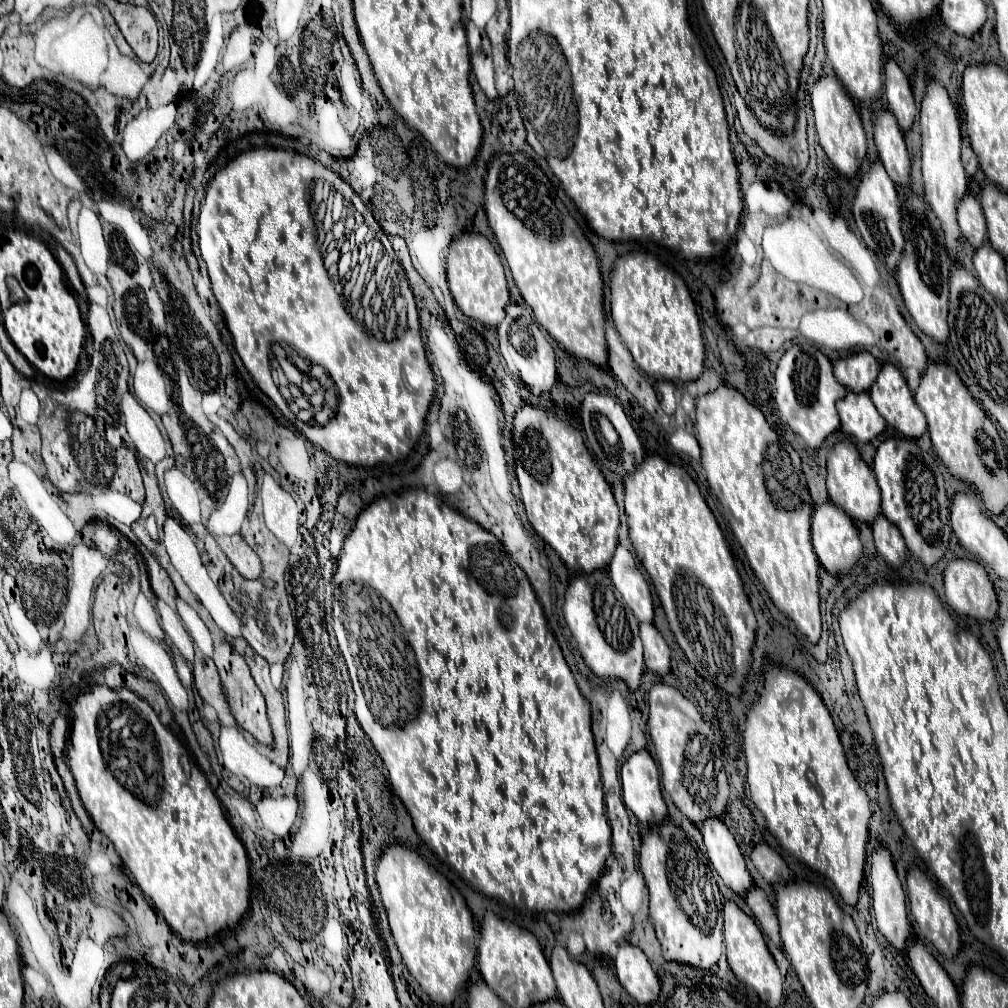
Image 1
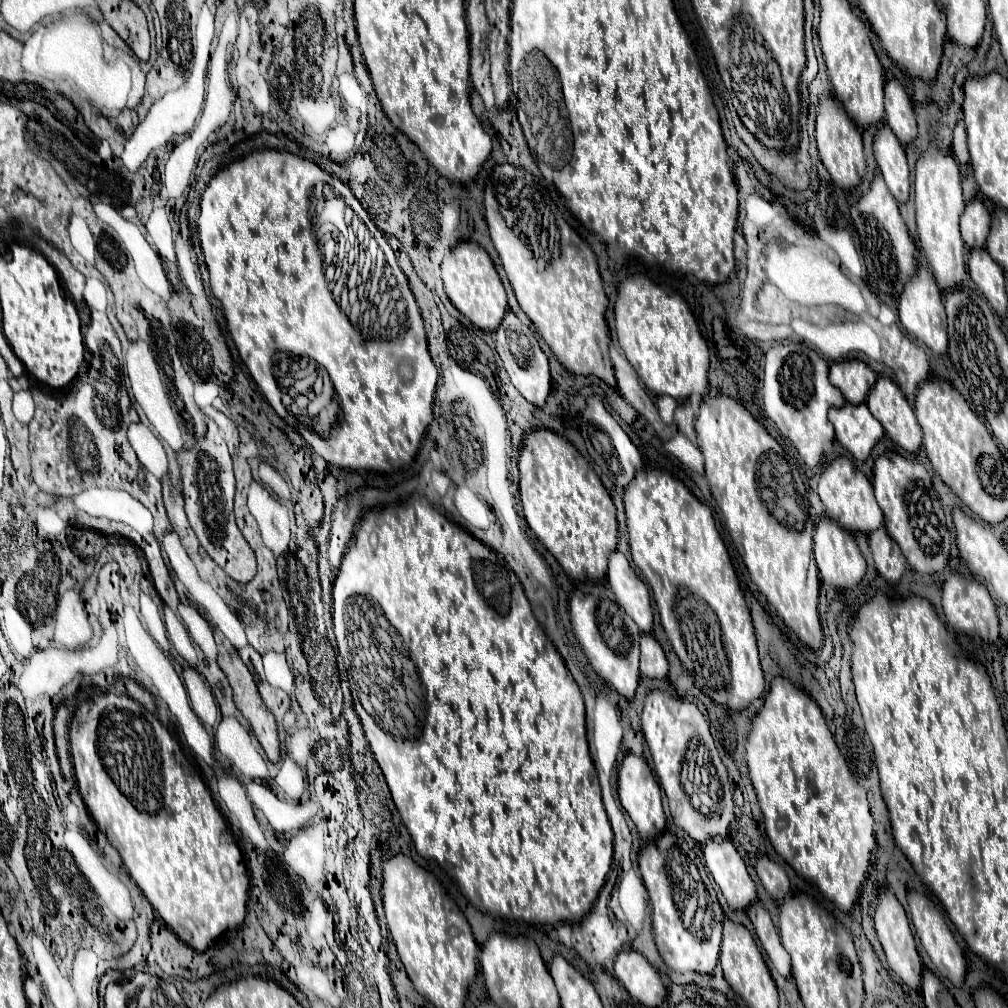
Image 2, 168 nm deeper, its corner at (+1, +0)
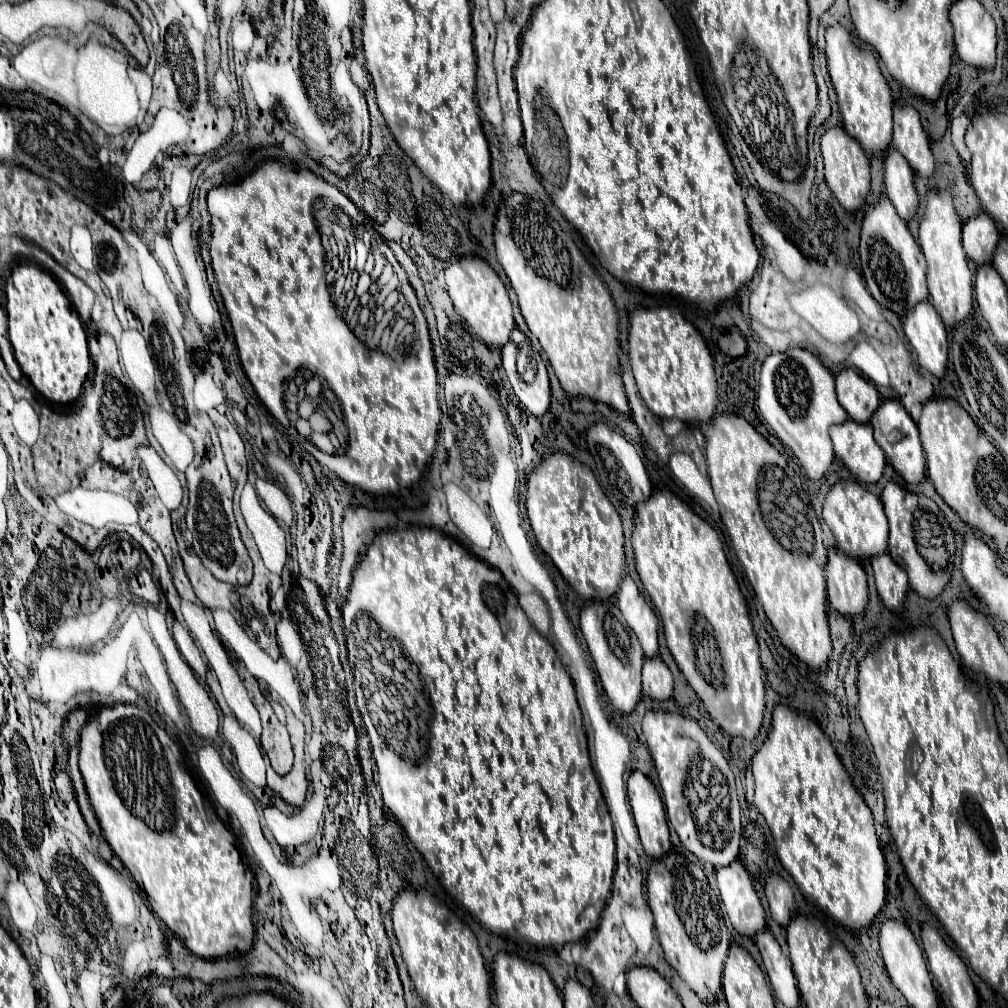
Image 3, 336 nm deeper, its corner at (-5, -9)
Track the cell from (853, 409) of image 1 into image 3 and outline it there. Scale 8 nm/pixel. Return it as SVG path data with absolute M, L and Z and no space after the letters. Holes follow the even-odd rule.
M849 419L841 425L831 425L829 435L833 439L835 455L857 479L865 483L875 483L881 479L885 469L885 453L875 441L873 427L869 423Z

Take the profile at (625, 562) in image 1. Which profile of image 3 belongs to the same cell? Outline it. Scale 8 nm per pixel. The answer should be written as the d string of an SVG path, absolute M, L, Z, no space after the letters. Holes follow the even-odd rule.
M623 573L621 589L617 593L617 605L627 621L627 625L635 631L635 635L641 641L641 647L647 657L657 655L657 629L659 619L655 611L649 607L645 597L641 595L635 581L629 577L629 573Z

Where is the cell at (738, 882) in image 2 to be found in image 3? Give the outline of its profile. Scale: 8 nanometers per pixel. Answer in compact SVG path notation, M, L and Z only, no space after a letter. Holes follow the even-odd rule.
M735 859L731 865L715 869L715 879L735 931L749 937L761 931L765 927L765 911L743 863Z

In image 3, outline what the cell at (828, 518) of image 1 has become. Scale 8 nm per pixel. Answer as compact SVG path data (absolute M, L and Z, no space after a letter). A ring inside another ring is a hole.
M839 549L827 551L827 597L841 615L859 615L867 607L867 575L859 561Z

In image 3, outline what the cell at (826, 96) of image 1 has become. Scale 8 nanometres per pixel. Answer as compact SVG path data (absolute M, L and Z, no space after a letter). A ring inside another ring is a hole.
M841 125L831 127L821 137L821 153L825 161L825 181L837 201L847 211L855 211L863 205L867 193L869 193L869 157L857 143L857 139L849 137Z

